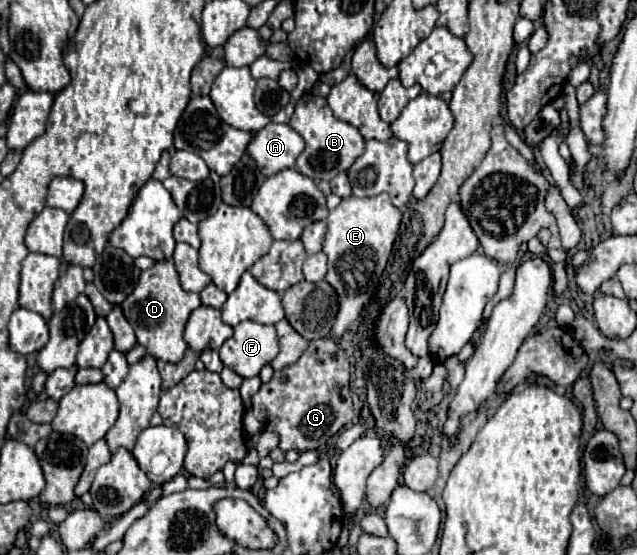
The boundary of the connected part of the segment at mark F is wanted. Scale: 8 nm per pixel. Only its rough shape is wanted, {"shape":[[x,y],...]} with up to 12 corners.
{"shape":[[241,322],[223,342],[221,362],[241,378],[279,354],[273,326]]}

